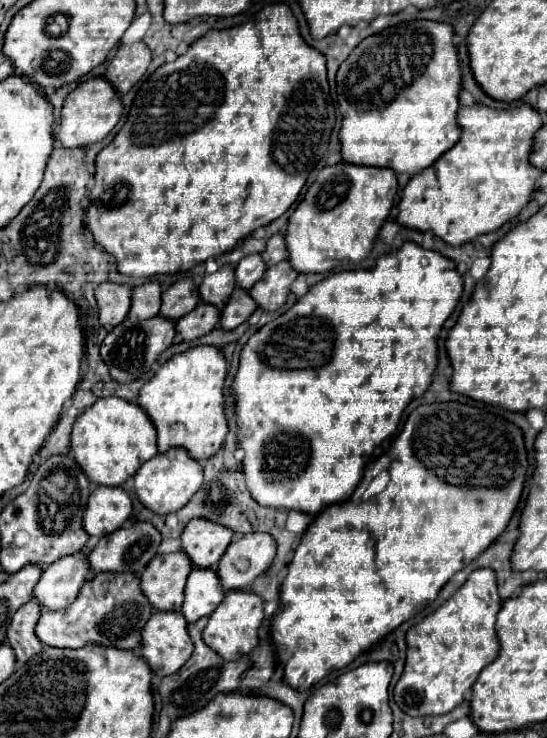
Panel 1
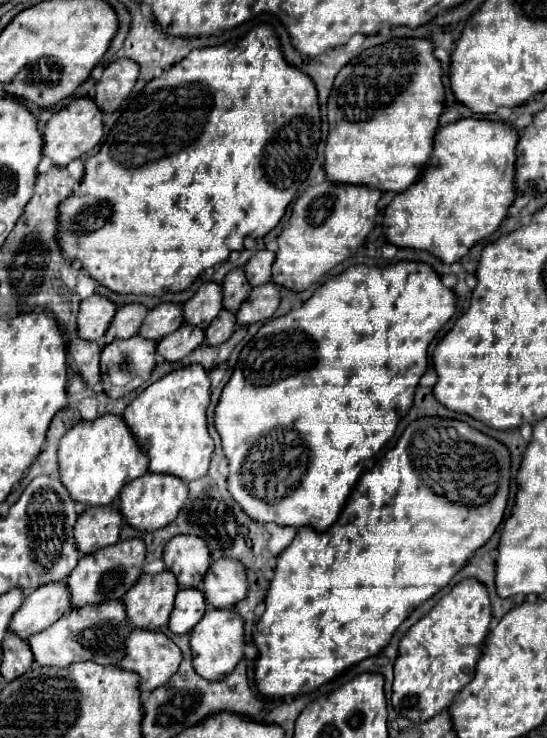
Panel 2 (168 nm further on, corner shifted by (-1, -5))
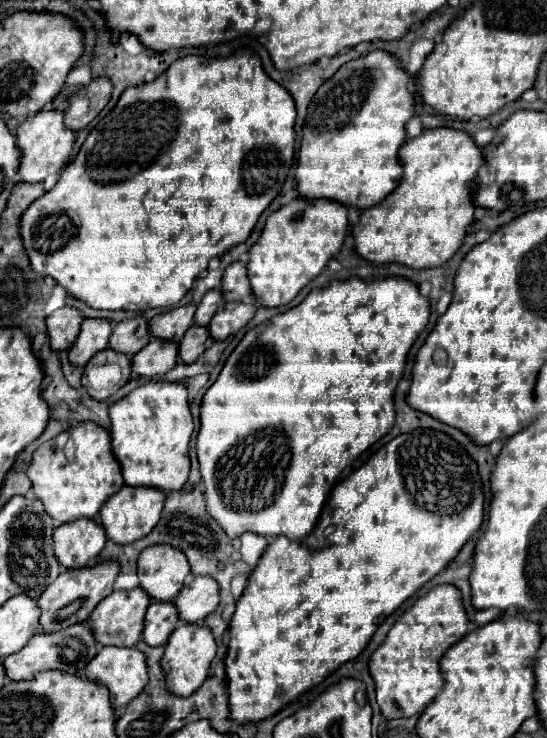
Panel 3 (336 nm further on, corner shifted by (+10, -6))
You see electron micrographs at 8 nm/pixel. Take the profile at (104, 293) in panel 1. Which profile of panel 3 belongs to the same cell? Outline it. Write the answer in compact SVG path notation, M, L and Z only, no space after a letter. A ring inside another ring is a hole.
M63 306L47 316L47 330L53 350L69 350L77 340L83 324L83 314L77 308Z

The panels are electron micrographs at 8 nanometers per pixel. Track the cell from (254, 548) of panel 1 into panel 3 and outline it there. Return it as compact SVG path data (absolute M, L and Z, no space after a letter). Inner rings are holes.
M197 576L191 584L181 588L173 602L185 622L199 624L219 606L219 598L219 584L209 580L209 576Z

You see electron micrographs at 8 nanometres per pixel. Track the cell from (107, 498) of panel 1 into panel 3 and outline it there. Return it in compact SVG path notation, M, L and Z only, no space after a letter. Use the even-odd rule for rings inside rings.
M75 520L73 524L61 524L55 530L53 540L55 540L55 544L53 544L55 556L65 568L83 568L99 556L101 548L107 542L107 536L105 536L105 528L101 528L99 522L95 522L95 520Z

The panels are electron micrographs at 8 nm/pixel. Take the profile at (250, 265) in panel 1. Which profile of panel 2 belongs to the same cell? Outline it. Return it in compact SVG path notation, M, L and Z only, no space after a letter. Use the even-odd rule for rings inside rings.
M234 269L224 277L222 283L222 303L224 309L236 313L240 309L240 305L244 303L244 299L248 299L250 293L250 285L246 283L246 275L242 269Z

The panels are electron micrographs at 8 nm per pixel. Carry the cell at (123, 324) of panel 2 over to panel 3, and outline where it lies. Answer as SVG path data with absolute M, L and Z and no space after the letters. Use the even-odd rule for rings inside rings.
M85 318L83 326L81 326L81 334L75 340L73 348L69 350L69 360L75 366L85 366L97 350L107 348L111 332L113 332L113 320L109 320L109 318Z

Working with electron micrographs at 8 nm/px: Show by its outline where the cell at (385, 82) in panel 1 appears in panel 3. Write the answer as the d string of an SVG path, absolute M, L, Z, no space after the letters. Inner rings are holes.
M373 50L367 56L355 58L343 64L313 96L309 104L307 124L303 126L303 140L299 148L297 190L307 198L331 198L345 206L369 208L381 204L389 196L401 176L403 164L399 160L399 148L407 140L405 124L415 116L415 96L409 92L411 74L401 68L395 54L387 50Z

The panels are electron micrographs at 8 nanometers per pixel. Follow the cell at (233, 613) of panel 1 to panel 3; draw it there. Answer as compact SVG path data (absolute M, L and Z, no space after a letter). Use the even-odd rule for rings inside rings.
M179 624L171 638L165 644L165 656L161 660L161 668L165 670L167 688L177 696L191 696L209 676L211 660L215 658L217 642L213 638L211 628L205 624Z

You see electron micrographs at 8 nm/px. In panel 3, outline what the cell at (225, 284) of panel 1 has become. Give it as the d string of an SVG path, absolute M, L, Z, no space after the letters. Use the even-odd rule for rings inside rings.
M187 304L181 308L173 308L169 312L157 314L149 320L149 330L157 338L169 338L169 340L179 342L181 336L193 324L195 310L197 310L197 304Z

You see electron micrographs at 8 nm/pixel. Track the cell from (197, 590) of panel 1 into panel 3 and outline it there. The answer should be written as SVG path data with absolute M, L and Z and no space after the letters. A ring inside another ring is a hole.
M173 602L165 604L149 604L145 614L145 630L143 640L151 646L163 646L165 640L169 640L171 632L179 626L177 608L173 608Z

